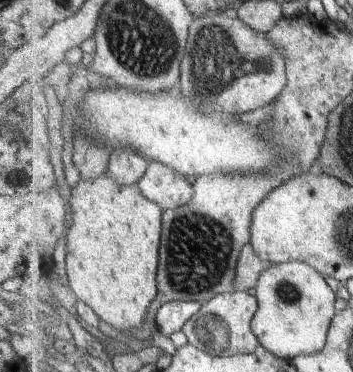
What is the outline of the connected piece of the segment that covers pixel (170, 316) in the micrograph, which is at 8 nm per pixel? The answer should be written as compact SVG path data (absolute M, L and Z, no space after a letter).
M173 301L164 304L156 314L156 323L164 338L179 330L183 331L202 305L199 301Z

